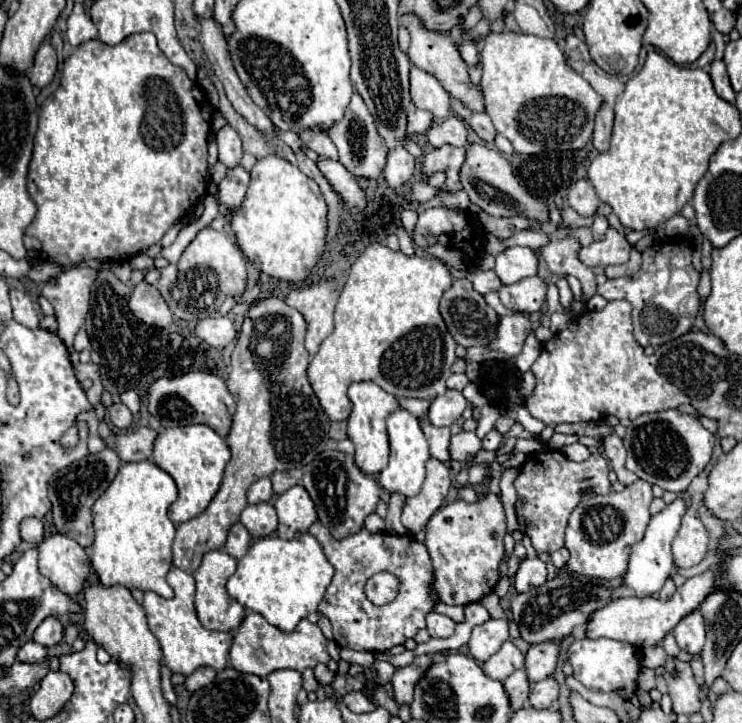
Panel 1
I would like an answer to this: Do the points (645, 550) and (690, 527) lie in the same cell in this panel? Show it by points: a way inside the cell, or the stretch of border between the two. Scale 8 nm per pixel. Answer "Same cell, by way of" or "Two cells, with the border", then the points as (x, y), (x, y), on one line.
Two cells, with the border (674, 567), (671, 544), (673, 543), (675, 536), (679, 533), (679, 528), (683, 516), (688, 511)

